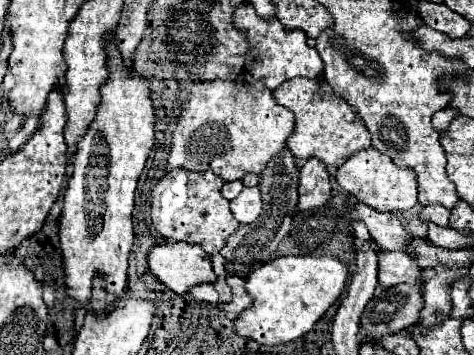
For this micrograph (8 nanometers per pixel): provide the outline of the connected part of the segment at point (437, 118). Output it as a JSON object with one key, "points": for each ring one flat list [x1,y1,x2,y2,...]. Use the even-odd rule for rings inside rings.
{"points":[[448,108,438,110,438,112,432,116,432,124,434,124,436,132,446,132,446,126,450,126,450,122,452,122,454,116,458,116,456,110,448,110]]}

